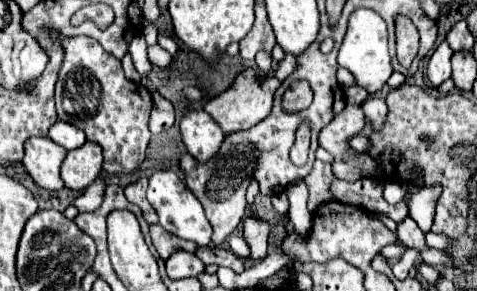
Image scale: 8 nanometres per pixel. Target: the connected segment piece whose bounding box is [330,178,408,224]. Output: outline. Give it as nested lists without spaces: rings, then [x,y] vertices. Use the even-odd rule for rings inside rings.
[[[367,178],[356,182],[334,180],[330,184],[330,192],[336,200],[363,207],[370,213],[380,213],[398,224],[408,215],[408,208],[404,201],[388,204],[382,196],[383,187],[384,182],[379,179]]]

